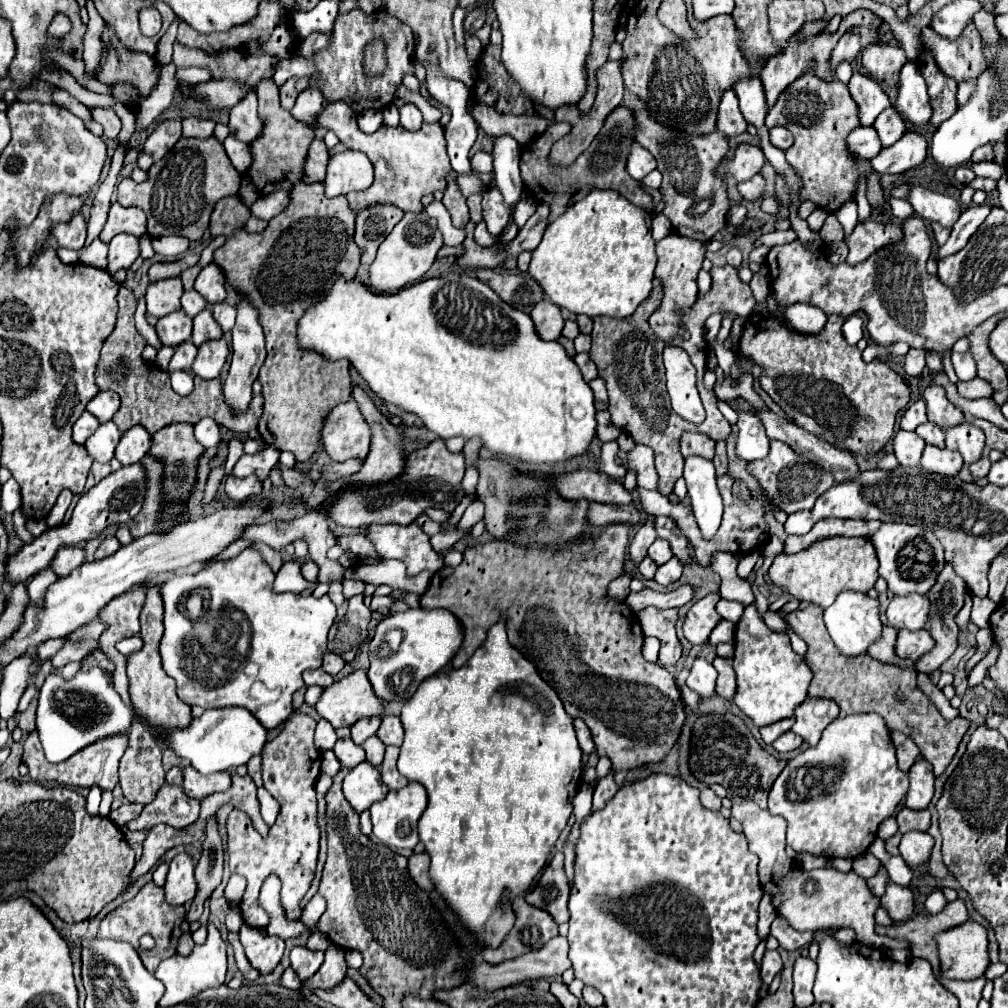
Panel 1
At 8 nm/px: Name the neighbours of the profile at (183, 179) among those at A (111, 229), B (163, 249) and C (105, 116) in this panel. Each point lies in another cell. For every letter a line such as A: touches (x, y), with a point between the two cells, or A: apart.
A: touches (137, 207)
B: touches (173, 234)
C: apart

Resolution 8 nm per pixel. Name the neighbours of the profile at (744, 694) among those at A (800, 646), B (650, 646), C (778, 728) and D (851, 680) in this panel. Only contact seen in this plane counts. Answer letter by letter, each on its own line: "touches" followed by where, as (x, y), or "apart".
A: touches (792, 647)
B: apart
C: touches (776, 721)
D: touches (811, 678)

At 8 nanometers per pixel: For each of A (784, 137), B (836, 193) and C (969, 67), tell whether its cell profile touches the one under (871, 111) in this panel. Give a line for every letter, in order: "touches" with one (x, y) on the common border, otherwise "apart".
A: apart
B: touches (855, 104)
C: apart

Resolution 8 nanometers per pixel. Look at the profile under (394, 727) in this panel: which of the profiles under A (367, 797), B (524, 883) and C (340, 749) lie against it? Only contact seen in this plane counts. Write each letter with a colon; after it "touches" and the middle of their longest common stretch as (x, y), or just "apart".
A: apart
B: touches (403, 729)
C: apart

